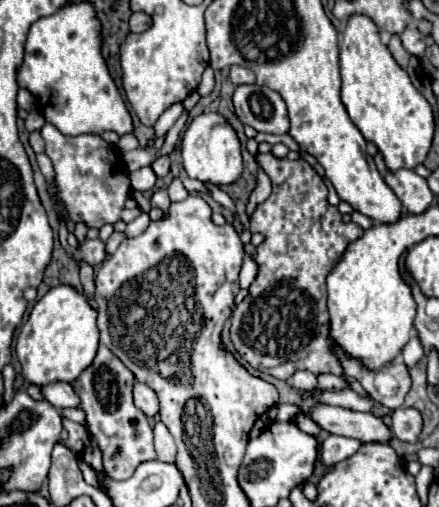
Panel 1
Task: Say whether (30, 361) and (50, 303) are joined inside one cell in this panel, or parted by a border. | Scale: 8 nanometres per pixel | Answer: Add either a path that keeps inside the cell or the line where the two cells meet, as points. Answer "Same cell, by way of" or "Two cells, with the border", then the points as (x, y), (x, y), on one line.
Same cell, by way of (37, 353)

